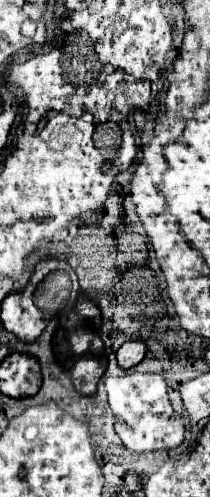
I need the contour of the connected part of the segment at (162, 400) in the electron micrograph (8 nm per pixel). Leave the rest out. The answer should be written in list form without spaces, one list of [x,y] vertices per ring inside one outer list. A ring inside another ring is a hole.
[[[133,373],[123,377],[109,377],[105,379],[105,389],[109,395],[109,405],[115,415],[115,431],[121,437],[123,445],[131,451],[145,453],[145,451],[161,451],[173,449],[183,443],[183,419],[177,417],[173,411],[165,379],[157,373]]]

